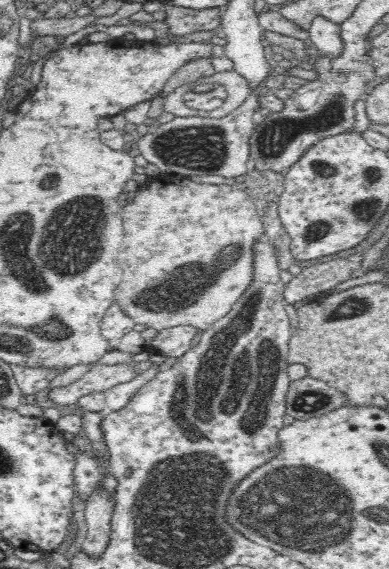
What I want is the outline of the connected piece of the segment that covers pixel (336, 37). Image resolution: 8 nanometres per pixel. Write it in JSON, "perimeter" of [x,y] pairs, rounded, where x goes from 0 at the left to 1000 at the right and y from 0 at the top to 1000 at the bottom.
{"perimeter":[[[833,30],[802,37],[792,74],[848,105],[871,104],[887,83],[874,44]]]}

